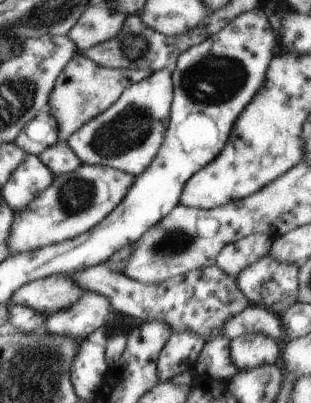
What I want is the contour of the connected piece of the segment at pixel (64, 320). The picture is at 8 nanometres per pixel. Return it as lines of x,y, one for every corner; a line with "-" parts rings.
85,290
84,295
74,305
49,314
46,327
42,330
48,331
50,335
68,335
74,339
83,339
94,333
98,327
112,330
114,323
120,321
116,313
118,311
110,305
108,297

